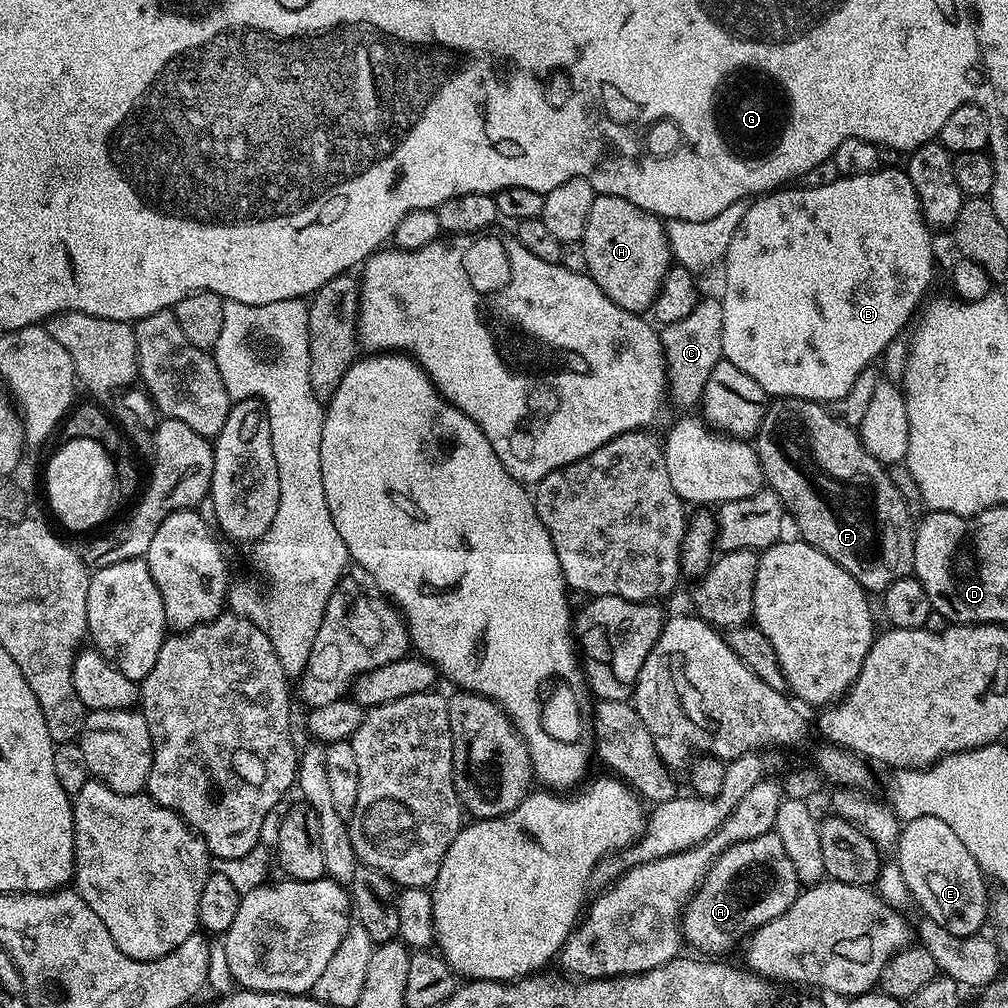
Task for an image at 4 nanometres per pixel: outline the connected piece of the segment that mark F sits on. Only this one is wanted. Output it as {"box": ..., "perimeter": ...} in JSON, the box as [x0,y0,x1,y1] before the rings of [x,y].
{"box":[754,396,914,594],"perimeter":[[[793,396],[773,399],[754,437],[756,454],[767,487],[780,495],[791,519],[796,519],[799,539],[838,562],[869,593],[883,594],[898,578],[913,575],[914,513],[898,494],[891,471],[867,452],[859,431],[824,408],[823,403]]]}

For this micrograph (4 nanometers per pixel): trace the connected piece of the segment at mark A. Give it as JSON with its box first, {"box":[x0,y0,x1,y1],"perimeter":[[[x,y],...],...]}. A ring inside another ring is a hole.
{"box":[683,831,802,954],"perimeter":[[[775,831],[762,834],[761,837],[753,838],[749,841],[738,842],[732,845],[731,848],[721,854],[717,862],[713,864],[713,868],[709,870],[708,877],[702,881],[700,888],[693,894],[692,900],[689,902],[688,907],[683,913],[683,939],[686,941],[687,947],[697,948],[697,953],[700,954],[714,954],[710,952],[728,952],[736,943],[739,945],[741,942],[747,941],[748,937],[756,932],[762,926],[766,926],[766,922],[770,922],[774,918],[778,918],[778,914],[782,914],[788,909],[795,901],[796,897],[800,895],[802,885],[798,874],[794,874],[794,865],[790,863],[790,858],[786,854],[786,846],[782,846],[782,838],[776,836]]]}

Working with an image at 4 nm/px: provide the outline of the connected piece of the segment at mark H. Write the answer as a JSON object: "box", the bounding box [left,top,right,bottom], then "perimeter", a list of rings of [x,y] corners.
{"box":[582,195,674,314],"perimeter":[[[597,195],[596,201],[590,206],[590,215],[586,217],[582,243],[586,250],[587,275],[591,276],[602,290],[602,294],[606,294],[610,302],[622,306],[622,310],[637,314],[647,313],[652,303],[656,301],[656,295],[669,268],[674,264],[665,221],[634,206],[634,202],[626,202],[626,198]]]}

